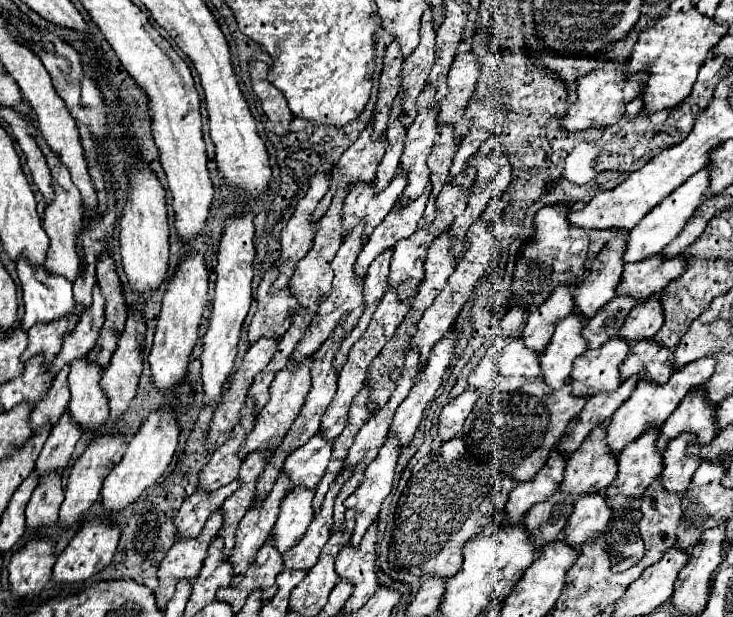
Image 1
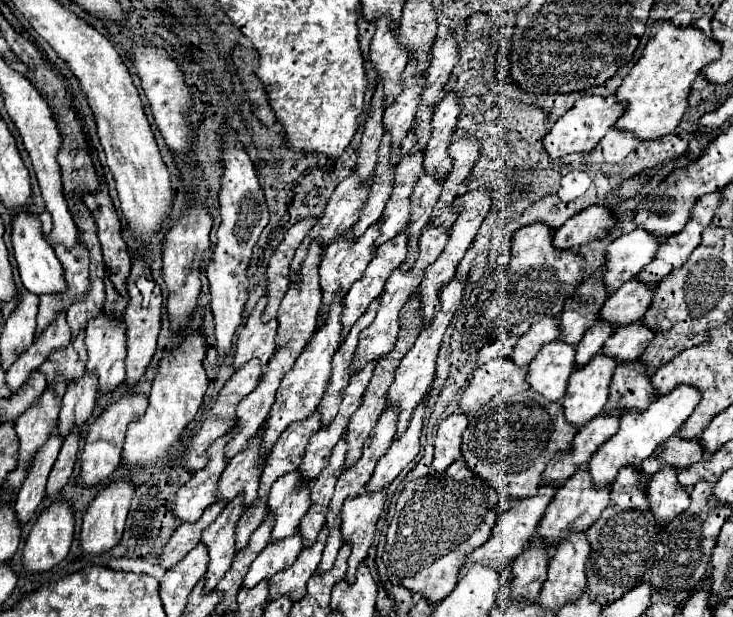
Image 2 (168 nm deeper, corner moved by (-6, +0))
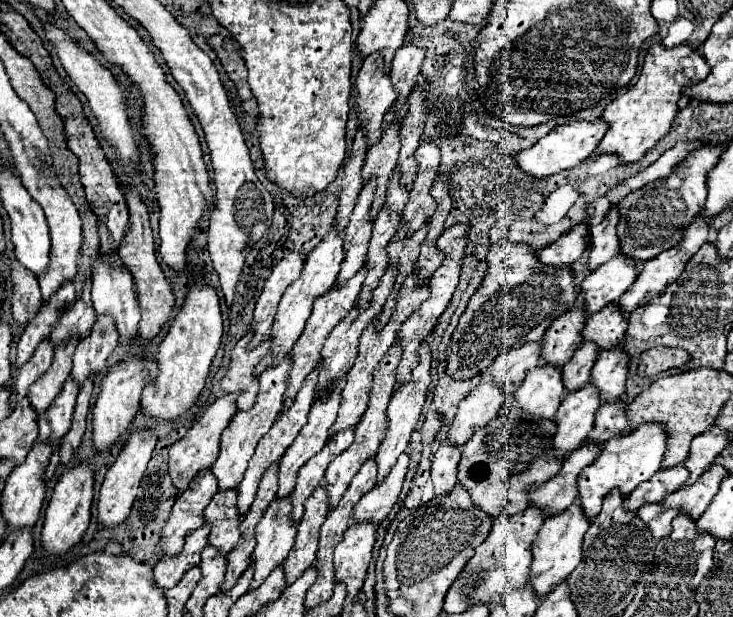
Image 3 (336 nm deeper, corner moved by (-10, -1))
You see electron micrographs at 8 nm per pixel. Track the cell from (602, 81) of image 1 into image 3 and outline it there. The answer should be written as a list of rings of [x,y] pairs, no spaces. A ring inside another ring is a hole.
[[[573,121],[569,125],[561,125],[561,127],[555,127],[551,133],[547,133],[543,139],[539,139],[533,147],[525,149],[525,151],[519,151],[515,155],[515,161],[517,161],[517,167],[531,175],[531,177],[537,177],[537,179],[545,179],[545,177],[551,177],[551,175],[557,175],[565,169],[571,169],[575,165],[579,165],[583,159],[587,159],[595,149],[597,145],[601,143],[603,135],[607,131],[607,123],[605,121]]]

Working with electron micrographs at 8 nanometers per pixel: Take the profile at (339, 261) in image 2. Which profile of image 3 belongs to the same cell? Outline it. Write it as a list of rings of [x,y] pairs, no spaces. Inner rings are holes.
[[[361,269],[361,271],[359,271],[353,279],[349,279],[343,287],[333,287],[331,291],[327,291],[325,295],[321,295],[321,297],[315,301],[313,313],[311,313],[311,317],[307,319],[307,327],[305,327],[303,335],[297,339],[297,343],[295,343],[295,347],[293,347],[293,351],[291,351],[291,355],[295,357],[295,361],[291,363],[291,377],[287,379],[287,393],[285,393],[283,409],[285,409],[287,405],[291,405],[291,397],[295,397],[295,393],[299,391],[299,385],[303,383],[303,379],[307,377],[307,373],[311,373],[311,371],[317,367],[317,363],[319,363],[319,351],[321,351],[327,335],[329,335],[329,333],[335,329],[335,325],[355,307],[357,295],[359,295],[359,291],[361,291],[361,281],[365,279],[365,275],[367,275],[367,269]]]

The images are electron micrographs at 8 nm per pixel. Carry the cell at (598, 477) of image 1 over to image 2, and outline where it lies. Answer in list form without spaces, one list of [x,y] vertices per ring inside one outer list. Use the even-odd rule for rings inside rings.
[[[583,466],[579,472],[575,472],[575,476],[571,476],[571,480],[567,480],[567,484],[563,484],[563,488],[557,488],[557,494],[545,512],[537,534],[551,546],[555,546],[563,536],[567,536],[567,532],[589,528],[601,516],[603,508],[607,508],[609,488],[611,484],[607,484],[607,488],[595,488],[595,484],[591,484],[591,474],[587,472],[587,466]]]

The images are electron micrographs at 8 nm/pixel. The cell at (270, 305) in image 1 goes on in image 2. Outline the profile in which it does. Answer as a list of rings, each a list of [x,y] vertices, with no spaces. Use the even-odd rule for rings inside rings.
[[[261,296],[255,310],[247,318],[247,324],[239,330],[239,338],[235,344],[235,368],[241,368],[251,358],[259,358],[263,366],[263,374],[267,372],[267,362],[275,354],[275,338],[277,338],[277,320],[263,322],[263,310],[267,304],[267,296]]]

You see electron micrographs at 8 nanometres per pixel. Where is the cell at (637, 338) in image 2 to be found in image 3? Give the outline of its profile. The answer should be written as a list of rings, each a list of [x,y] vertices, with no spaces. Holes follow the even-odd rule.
[[[621,345],[597,355],[589,383],[599,389],[601,401],[619,401],[619,397],[625,393],[627,363],[629,357],[623,353]]]

